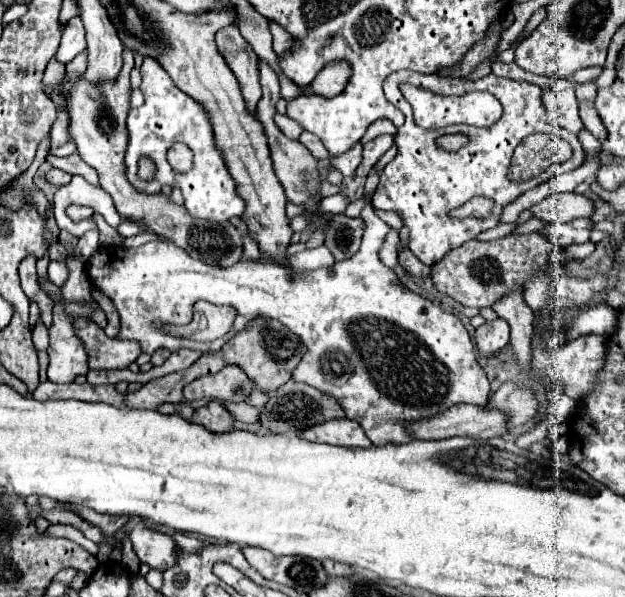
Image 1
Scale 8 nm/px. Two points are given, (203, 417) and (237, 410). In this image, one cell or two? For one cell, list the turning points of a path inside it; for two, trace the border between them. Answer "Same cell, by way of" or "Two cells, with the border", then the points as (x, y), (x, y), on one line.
Two cells, with the border (219, 400), (220, 403), (232, 414), (234, 421)

